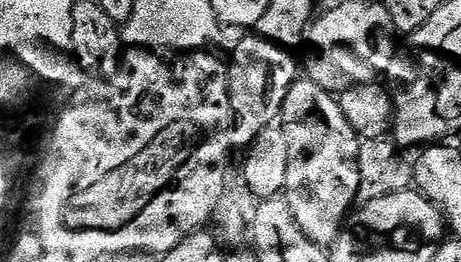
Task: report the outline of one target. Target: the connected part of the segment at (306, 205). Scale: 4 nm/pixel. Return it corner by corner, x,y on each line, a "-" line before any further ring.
299,77
284,97
280,126
288,137
288,181
284,198
296,223
313,243
333,243
344,220
358,203
360,165
358,134
348,125
338,99
308,77

